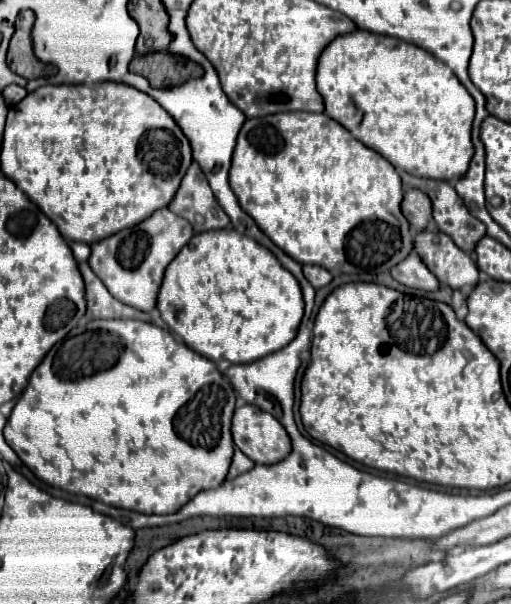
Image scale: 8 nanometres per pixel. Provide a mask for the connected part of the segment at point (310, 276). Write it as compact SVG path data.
M305 265L305 267L303 267L303 273L307 275L307 281L309 281L315 289L321 289L321 287L329 285L331 279L333 279L327 269L315 267L315 265Z

